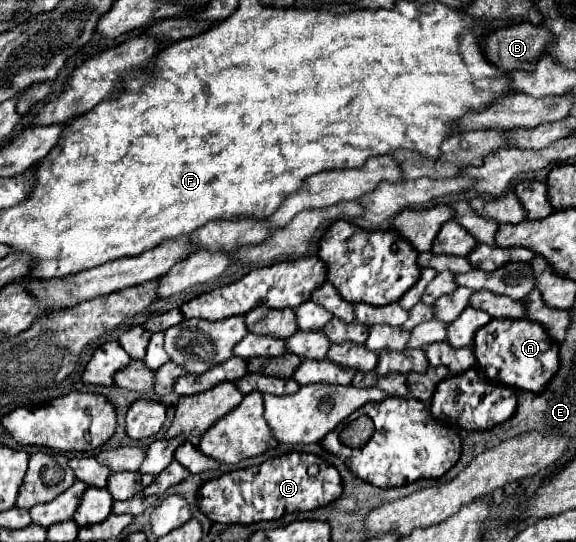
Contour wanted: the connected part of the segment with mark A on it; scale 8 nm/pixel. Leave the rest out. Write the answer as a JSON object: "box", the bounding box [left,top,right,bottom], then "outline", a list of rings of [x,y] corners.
{"box":[473,319,559,393],"outline":[[[491,319],[475,333],[473,353],[487,379],[533,393],[541,393],[559,369],[559,343],[551,339],[541,323],[529,319]]]}

